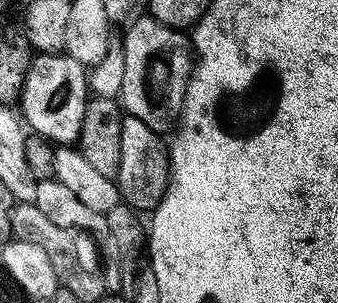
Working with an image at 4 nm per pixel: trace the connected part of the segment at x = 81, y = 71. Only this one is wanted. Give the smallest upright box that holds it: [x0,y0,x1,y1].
[19,54,91,146]

